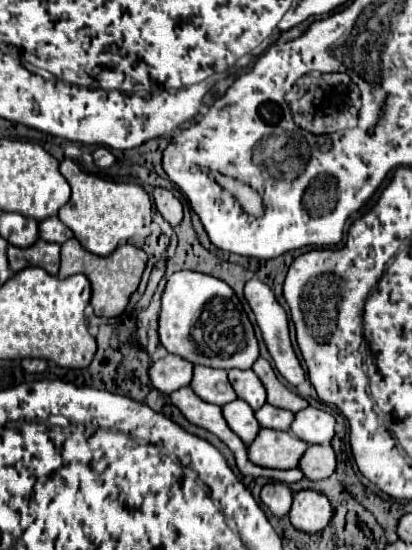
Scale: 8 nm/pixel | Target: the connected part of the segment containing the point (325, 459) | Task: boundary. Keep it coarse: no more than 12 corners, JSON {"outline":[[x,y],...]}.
{"outline":[[310,445],[298,467],[310,481],[336,469],[330,445]]}

